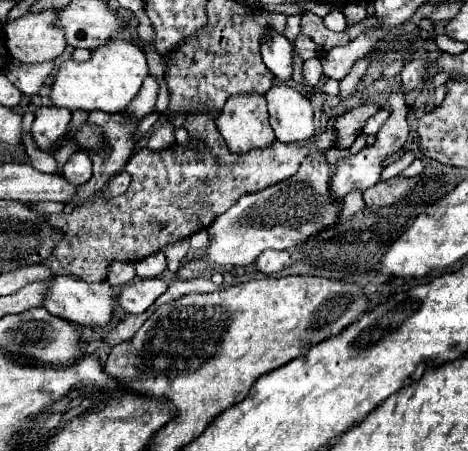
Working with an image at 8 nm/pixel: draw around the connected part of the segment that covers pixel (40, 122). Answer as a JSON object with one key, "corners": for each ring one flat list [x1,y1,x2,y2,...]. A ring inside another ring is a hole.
{"corners":[[40,107,36,111,36,119,32,123,32,137,42,151,52,151,64,139,64,133,70,123,70,111,60,107]]}

